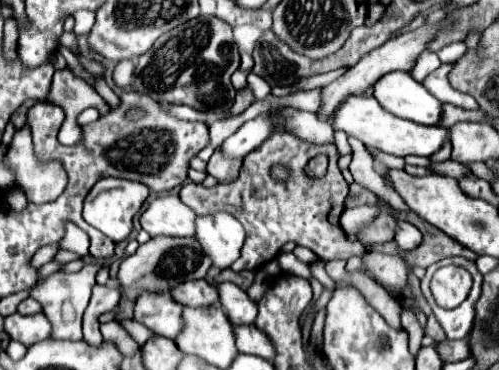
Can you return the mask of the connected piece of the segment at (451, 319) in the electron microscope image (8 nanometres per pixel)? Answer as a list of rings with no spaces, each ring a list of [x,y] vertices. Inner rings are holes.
[[[447,257],[447,259],[441,259],[441,261],[433,263],[431,267],[427,267],[427,275],[421,279],[421,289],[423,289],[423,295],[425,295],[427,303],[429,303],[431,309],[433,309],[435,319],[437,319],[439,325],[443,327],[447,339],[465,339],[465,337],[469,335],[469,331],[471,331],[471,327],[473,327],[473,319],[475,319],[475,309],[473,309],[473,307],[475,307],[475,301],[477,301],[479,295],[481,295],[481,281],[483,281],[483,275],[481,275],[479,269],[475,267],[475,263],[469,261],[469,259],[463,259],[463,257]],[[445,265],[461,265],[461,267],[465,267],[465,269],[471,273],[471,277],[473,277],[473,287],[471,287],[471,293],[469,293],[467,301],[463,301],[459,307],[449,309],[449,311],[447,311],[447,309],[441,309],[441,307],[435,303],[435,299],[433,299],[433,295],[431,295],[431,291],[429,291],[429,281],[431,281],[433,273],[435,273],[439,267],[445,267]]]

